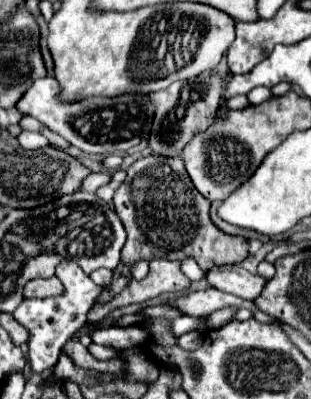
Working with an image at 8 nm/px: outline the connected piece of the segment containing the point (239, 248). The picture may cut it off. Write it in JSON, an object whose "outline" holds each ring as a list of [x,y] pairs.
{"outline":[[[146,156],[134,162],[128,168],[126,180],[114,194],[114,208],[128,232],[128,240],[120,252],[120,264],[114,268],[114,278],[108,290],[102,290],[96,304],[106,304],[118,296],[132,280],[132,264],[140,260],[150,262],[154,256],[184,260],[186,256],[192,256],[202,270],[210,270],[214,266],[242,262],[248,256],[248,244],[244,238],[228,236],[212,224],[208,216],[210,202],[192,186],[180,158]]]}

